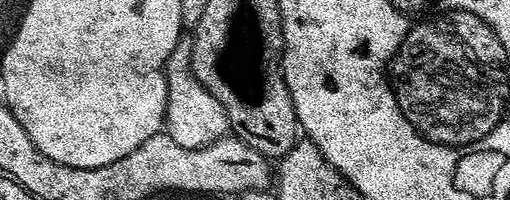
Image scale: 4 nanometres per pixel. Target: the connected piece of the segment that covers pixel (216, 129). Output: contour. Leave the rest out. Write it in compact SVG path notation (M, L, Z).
M181 38L170 53L166 64L168 76L168 104L164 110L166 134L186 149L198 149L210 145L225 138L230 131L224 106L200 84L195 72L192 71L192 45L191 38Z

